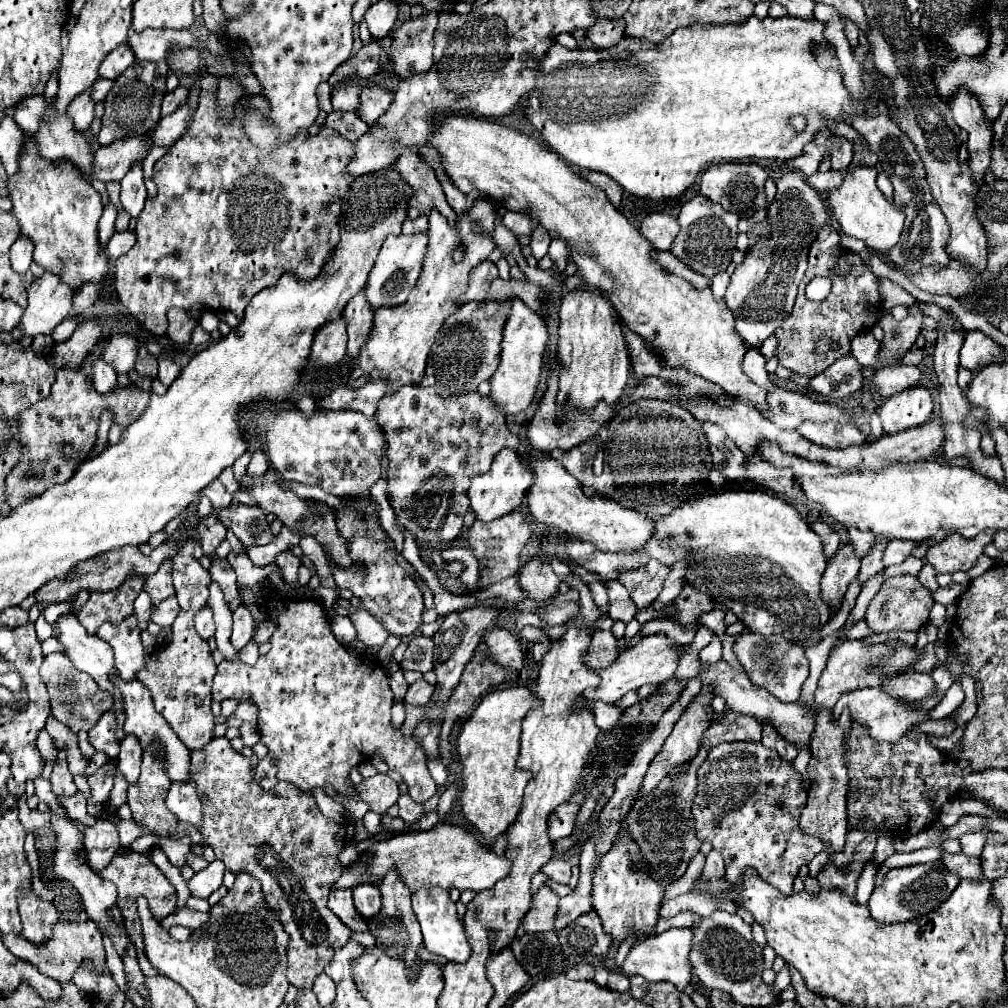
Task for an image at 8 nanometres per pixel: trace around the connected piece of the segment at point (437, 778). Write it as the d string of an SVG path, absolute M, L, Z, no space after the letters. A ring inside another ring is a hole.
M428 760L427 767L437 786L442 786L447 782L448 771L441 760Z

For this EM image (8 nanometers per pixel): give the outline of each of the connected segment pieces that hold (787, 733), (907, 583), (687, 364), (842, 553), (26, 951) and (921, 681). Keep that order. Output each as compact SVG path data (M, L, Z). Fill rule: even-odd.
M723 658L717 664L711 664L709 668L701 668L699 676L701 676L701 684L703 686L709 686L715 692L715 696L725 698L729 710L753 716L761 724L771 724L787 742L795 744L797 748L799 746L811 746L811 736L815 732L815 718L817 718L817 710L815 708L805 708L805 706L801 706L797 702L795 704L779 702L767 690L751 684L751 680L747 678L743 666L731 666Z
M895 576L895 578L887 578L881 584L881 590L875 594L875 598L871 600L865 612L865 620L873 632L891 632L891 630L917 632L921 626L929 622L931 606L933 606L931 592L925 586L921 586L917 578Z
M473 116L443 118L441 124L435 126L435 134L431 134L431 142L427 142L427 146L439 150L443 172L463 194L469 194L471 190L481 190L501 208L523 212L529 218L535 218L551 236L565 240L571 260L575 262L583 280L591 288L603 290L603 294L607 294L607 298L615 302L615 310L619 310L625 326L655 346L663 360L663 366L687 368L689 372L721 386L729 396L743 402L749 400L761 410L767 410L767 392L755 386L741 370L747 346L735 334L735 316L729 312L725 302L717 302L711 294L711 288L697 290L691 282L667 274L657 262L653 262L649 256L651 244L641 236L641 232L635 230L617 208L613 208L601 188L589 184L585 178L573 172L573 168L563 158L559 158L555 152L541 148L533 138L513 128L495 122L487 124L487 120L477 120Z
M851 544L837 550L837 554L827 562L821 586L823 586L823 600L831 602L833 614L839 610L849 584L857 578L857 572L859 572L859 558L853 554Z
M69 922L69 924L57 924L55 930L53 930L53 938L41 946L35 946L27 940L23 940L21 936L15 936L15 934L9 934L3 938L5 946L21 960L27 960L31 962L33 966L37 966L37 970L41 974L47 974L49 978L55 978L59 984L63 982L69 982L73 980L73 974L79 966L85 966L85 968L91 968L95 974L103 974L107 972L107 966L105 966L105 950L103 950L103 940L101 940L101 934L95 926L95 922L83 922L83 924L75 924L75 922Z
M903 672L893 678L883 678L881 682L883 690L891 694L891 698L903 698L907 702L921 700L933 692L933 680L929 674L919 674L919 672Z

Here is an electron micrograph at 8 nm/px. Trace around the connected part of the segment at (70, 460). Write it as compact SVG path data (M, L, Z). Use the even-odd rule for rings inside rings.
M59 368L51 394L45 400L39 400L35 406L27 408L19 414L19 440L21 440L21 456L15 464L15 470L7 474L5 494L7 504L11 508L43 494L55 484L67 482L77 466L87 460L87 454L95 446L95 436L99 428L99 416L109 410L115 416L115 424L129 426L143 414L147 408L147 392L141 390L137 384L117 386L111 394L99 394L91 386L91 378L81 370L73 368ZM63 446L73 446L73 456L63 454Z

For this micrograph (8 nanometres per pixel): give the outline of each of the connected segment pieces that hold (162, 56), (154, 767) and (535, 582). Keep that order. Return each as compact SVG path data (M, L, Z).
M129 30L127 46L135 50L137 60L161 62L167 60L169 46L195 46L195 36L189 30L143 30L143 34Z
M155 744L145 748L141 776L135 786L129 786L127 804L133 812L133 820L141 822L159 836L169 836L169 832L163 832L163 822L171 824L169 830L173 830L177 824L177 818L165 806L165 796L171 780L167 778L167 772L163 770L163 760L155 754L155 748Z
M529 558L519 574L519 584L525 592L529 592L529 598L535 602L537 608L543 608L557 592L559 592L559 578L555 576L555 572L551 570L551 566L543 560L543 558Z

